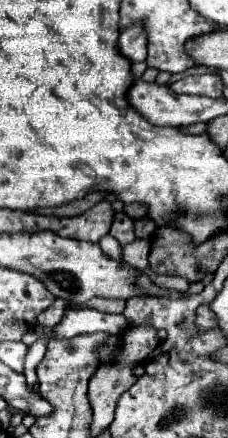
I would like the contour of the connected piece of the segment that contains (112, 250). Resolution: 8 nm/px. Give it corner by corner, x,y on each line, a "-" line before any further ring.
104,236
99,241
102,251
112,260
120,260
122,262
122,244
114,238
114,236

